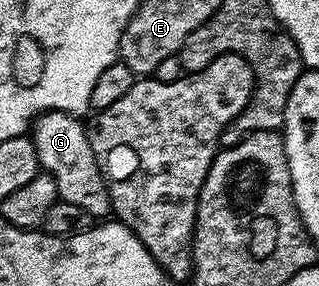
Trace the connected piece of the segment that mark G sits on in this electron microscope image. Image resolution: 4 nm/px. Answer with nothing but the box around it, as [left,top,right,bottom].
[32,110,112,220]

